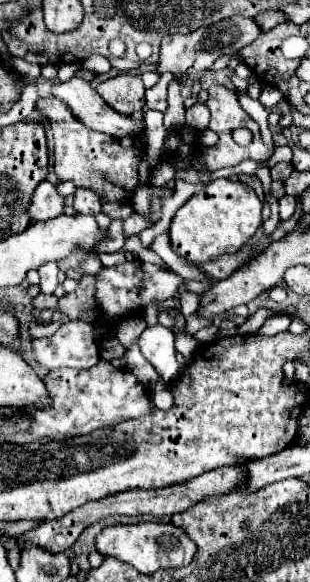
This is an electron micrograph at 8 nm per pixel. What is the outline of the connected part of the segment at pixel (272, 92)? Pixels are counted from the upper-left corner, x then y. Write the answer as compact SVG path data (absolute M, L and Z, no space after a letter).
M265 85L263 91L261 91L261 95L259 95L259 101L261 101L267 109L275 107L281 99L283 99L283 93L281 93L277 87L273 87L273 85Z

